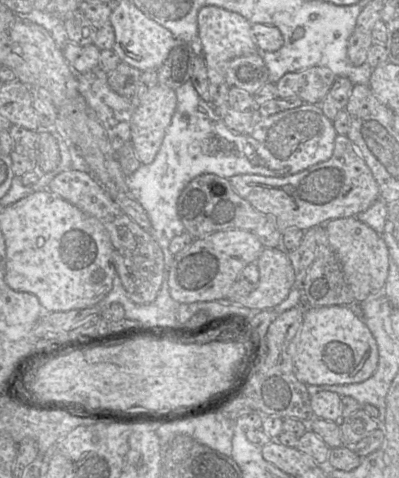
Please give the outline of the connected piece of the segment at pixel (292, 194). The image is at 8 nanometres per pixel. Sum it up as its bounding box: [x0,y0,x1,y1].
[229,135,379,232]

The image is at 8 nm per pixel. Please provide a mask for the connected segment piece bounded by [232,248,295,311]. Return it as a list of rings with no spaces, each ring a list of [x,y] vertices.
[[[264,248],[256,261],[259,270],[259,281],[256,289],[247,297],[232,299],[244,307],[254,310],[269,310],[281,304],[294,287],[295,275],[288,252],[283,248]]]

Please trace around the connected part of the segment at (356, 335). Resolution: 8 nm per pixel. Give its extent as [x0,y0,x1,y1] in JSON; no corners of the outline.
[290,305,379,385]

